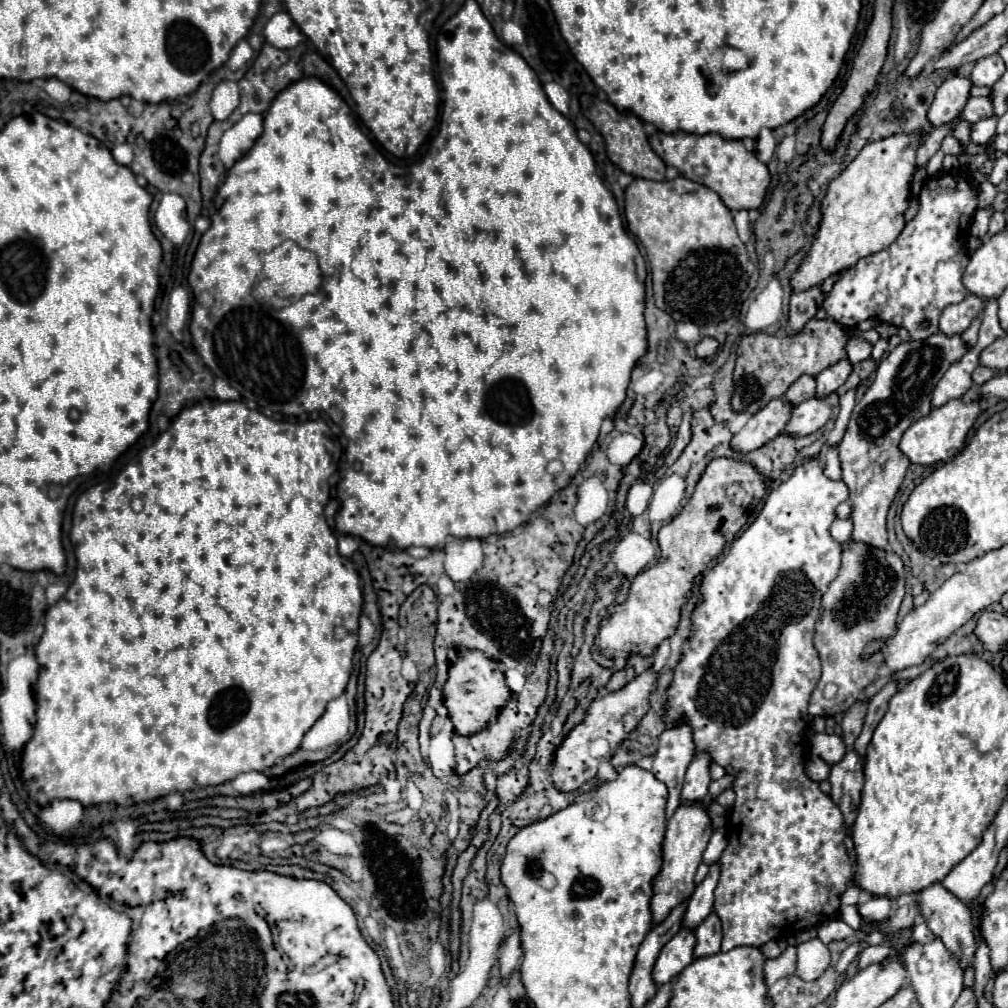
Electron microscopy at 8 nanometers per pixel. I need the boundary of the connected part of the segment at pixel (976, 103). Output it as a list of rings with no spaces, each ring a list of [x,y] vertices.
[[[970,97],[966,107],[962,109],[962,119],[974,123],[984,117],[990,117],[992,113],[994,113],[994,105],[988,97]]]

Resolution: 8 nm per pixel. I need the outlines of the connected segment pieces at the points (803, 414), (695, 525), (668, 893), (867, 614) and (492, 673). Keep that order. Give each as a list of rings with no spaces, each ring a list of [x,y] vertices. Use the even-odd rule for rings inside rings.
[[[832,393],[824,399],[808,399],[802,405],[794,407],[790,421],[782,429],[782,433],[790,437],[804,437],[818,429],[822,429],[834,415],[834,409],[838,407],[838,395]]]
[[[720,457],[708,463],[688,503],[658,531],[660,561],[630,581],[626,603],[614,607],[600,623],[596,645],[604,657],[648,657],[654,653],[656,645],[674,635],[680,621],[680,609],[692,589],[694,577],[698,577],[722,555],[722,549],[734,541],[736,533],[756,511],[768,485],[770,483],[746,461]]]
[[[708,803],[704,805],[680,805],[674,813],[674,817],[666,825],[666,835],[662,841],[662,867],[658,875],[652,881],[652,899],[650,899],[650,913],[652,913],[652,925],[656,927],[660,921],[668,917],[668,913],[678,907],[682,901],[686,901],[694,889],[694,875],[702,861],[702,853],[708,845],[708,839],[712,835],[712,825],[708,819]]]
[[[850,543],[850,547],[842,551],[842,567],[822,597],[822,611],[814,633],[814,645],[822,659],[822,677],[810,697],[810,715],[832,717],[850,709],[864,687],[874,681],[882,665],[882,653],[874,653],[866,661],[860,655],[872,639],[886,639],[894,633],[904,591],[904,565],[896,553],[874,549],[864,543]],[[828,683],[838,685],[834,699],[822,695]]]
[[[458,649],[456,659],[448,665],[448,679],[442,689],[442,701],[448,709],[448,717],[454,723],[454,729],[462,735],[478,733],[486,721],[498,717],[498,709],[510,699],[510,689],[504,681],[500,663],[486,657],[478,649]]]

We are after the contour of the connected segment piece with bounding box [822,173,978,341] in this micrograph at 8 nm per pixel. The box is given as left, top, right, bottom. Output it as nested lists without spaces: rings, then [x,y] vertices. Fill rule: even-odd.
[[[946,173],[928,177],[920,191],[916,217],[902,229],[890,247],[864,257],[834,283],[822,303],[824,311],[838,323],[850,327],[864,319],[906,327],[912,341],[938,333],[942,309],[968,295],[962,285],[962,275],[968,265],[968,253],[962,247],[962,239],[970,231],[976,205],[976,191],[966,175]],[[922,319],[928,319],[930,327],[920,329],[918,325]]]

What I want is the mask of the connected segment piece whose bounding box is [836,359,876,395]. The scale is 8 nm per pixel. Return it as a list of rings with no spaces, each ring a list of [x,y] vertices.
[[[866,359],[866,361],[860,361],[858,365],[854,365],[852,367],[852,373],[848,375],[848,379],[846,379],[846,383],[836,391],[838,395],[844,395],[848,389],[852,389],[852,387],[858,387],[862,381],[866,381],[872,373],[874,373],[874,369],[876,369],[876,363],[872,361],[872,359]]]

